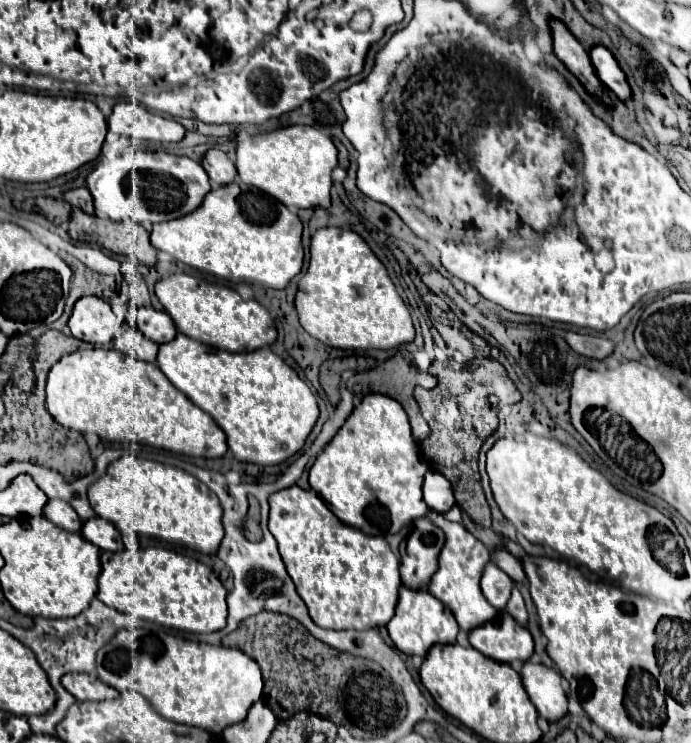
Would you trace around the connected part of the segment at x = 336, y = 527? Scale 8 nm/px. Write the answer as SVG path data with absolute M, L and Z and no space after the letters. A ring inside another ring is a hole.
M298 485L282 489L270 495L270 531L278 543L278 551L286 565L288 575L292 577L298 595L304 599L312 621L322 629L378 629L384 627L396 609L398 589L400 589L400 573L398 559L390 551L390 545L384 537L372 537L344 525L314 491L304 491Z

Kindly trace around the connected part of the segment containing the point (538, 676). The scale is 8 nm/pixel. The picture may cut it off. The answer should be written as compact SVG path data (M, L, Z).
M526 661L522 667L522 681L540 717L546 721L558 721L566 715L568 699L562 689L562 677L556 671Z

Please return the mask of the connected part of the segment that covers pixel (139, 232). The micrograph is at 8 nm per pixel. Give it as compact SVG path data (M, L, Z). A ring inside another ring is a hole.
M120 223L120 253L148 267L156 265L156 249L150 245L150 233L136 223Z

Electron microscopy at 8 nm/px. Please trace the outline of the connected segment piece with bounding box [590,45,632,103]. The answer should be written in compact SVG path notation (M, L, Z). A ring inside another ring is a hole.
M596 45L590 49L590 59L592 59L592 65L596 69L596 75L600 77L600 81L620 99L620 101L628 101L632 97L632 89L626 81L626 75L624 71L620 69L618 61L614 59L614 55L602 47L602 45Z

